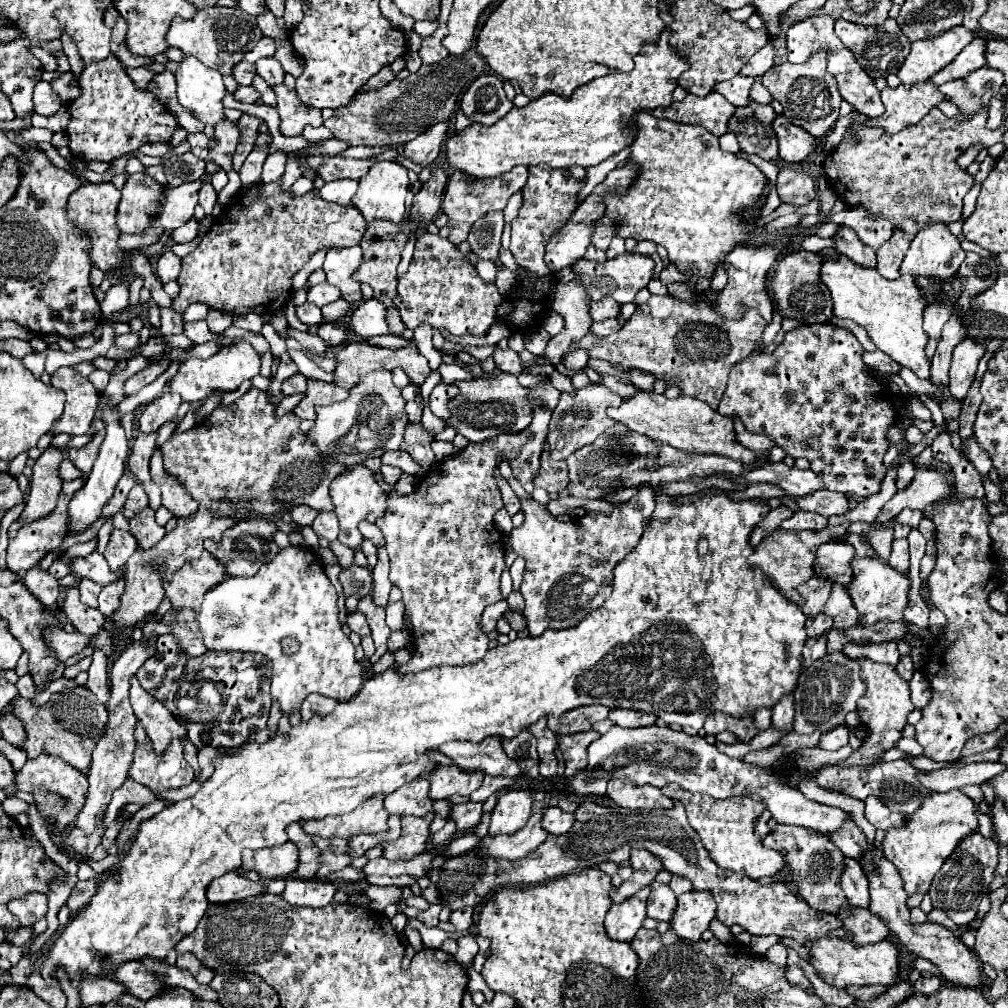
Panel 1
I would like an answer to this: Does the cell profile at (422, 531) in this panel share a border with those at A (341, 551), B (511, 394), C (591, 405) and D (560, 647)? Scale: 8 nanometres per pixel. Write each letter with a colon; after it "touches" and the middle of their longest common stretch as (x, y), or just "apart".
A: apart
B: touches (506, 431)
C: touches (551, 415)
D: touches (443, 665)

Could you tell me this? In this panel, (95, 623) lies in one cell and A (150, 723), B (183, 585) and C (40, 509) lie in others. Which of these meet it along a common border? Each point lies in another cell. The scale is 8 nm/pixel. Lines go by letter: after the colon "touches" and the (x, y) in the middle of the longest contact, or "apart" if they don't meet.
A: apart
B: apart
C: apart

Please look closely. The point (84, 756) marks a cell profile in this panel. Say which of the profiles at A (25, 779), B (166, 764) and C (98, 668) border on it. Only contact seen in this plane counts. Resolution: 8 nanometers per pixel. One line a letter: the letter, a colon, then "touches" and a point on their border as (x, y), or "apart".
A: touches (72, 766)
B: apart
C: touches (94, 694)

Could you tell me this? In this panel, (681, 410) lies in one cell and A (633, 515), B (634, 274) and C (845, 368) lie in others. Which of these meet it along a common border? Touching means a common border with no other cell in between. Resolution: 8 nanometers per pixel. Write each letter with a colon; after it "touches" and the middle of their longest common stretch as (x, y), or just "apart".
A: apart
B: apart
C: touches (723, 415)

